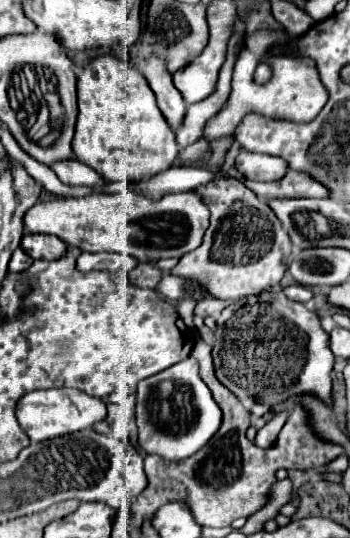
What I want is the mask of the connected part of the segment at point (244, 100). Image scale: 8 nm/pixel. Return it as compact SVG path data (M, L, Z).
M258 31L250 37L246 37L242 51L240 51L240 57L238 57L236 67L234 67L232 91L230 91L228 103L224 105L224 109L220 113L216 113L212 119L208 119L208 123L204 127L204 137L208 141L214 141L214 139L224 137L224 135L232 135L234 129L238 127L238 123L242 121L242 117L246 113L252 113L252 111L262 113L266 117L288 119L288 121L312 121L320 113L320 109L328 101L328 93L326 93L324 85L320 83L316 67L310 59L300 59L300 57L292 57L292 55L270 57L270 65L274 69L270 83L256 85L252 79L252 71L256 69L256 65L260 61L268 61L268 51L274 45L274 41L284 43L290 39L292 39L292 35L288 35L286 31Z

